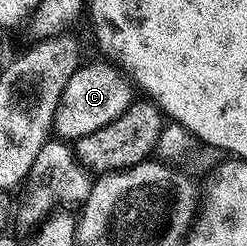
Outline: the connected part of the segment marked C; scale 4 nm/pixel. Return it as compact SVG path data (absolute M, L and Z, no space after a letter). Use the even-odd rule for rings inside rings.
M100 63L80 65L65 84L52 125L52 131L58 139L74 142L81 136L87 136L121 116L131 105L133 88L127 76L112 63Z

